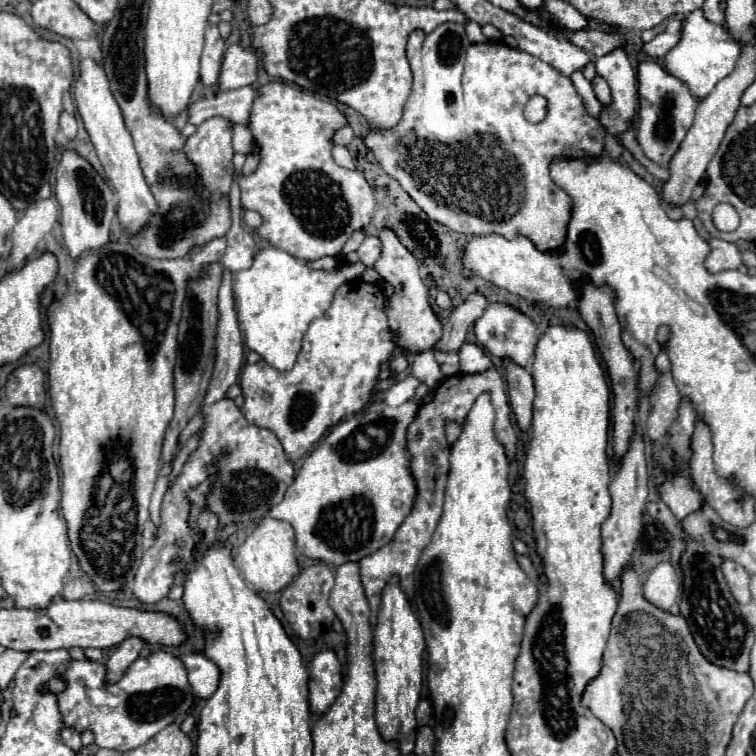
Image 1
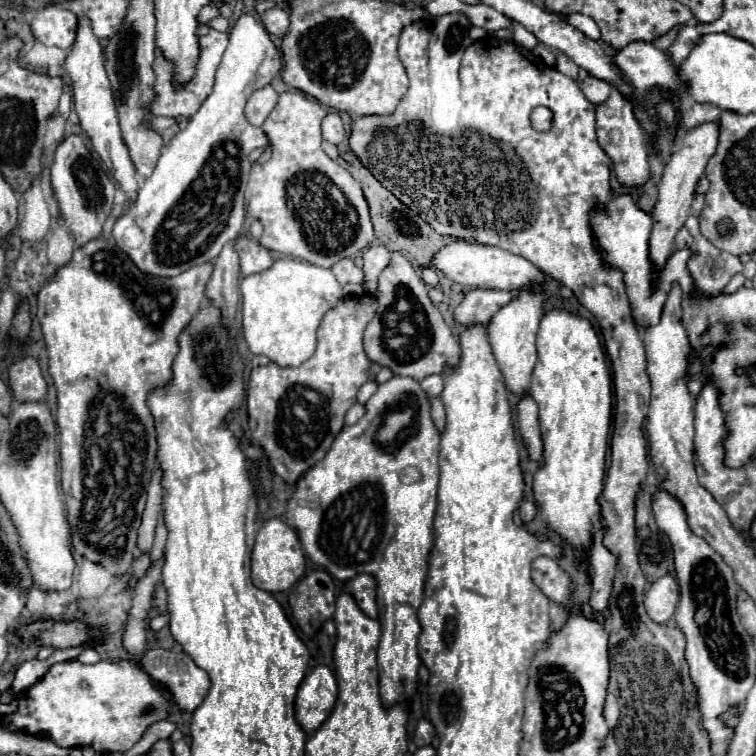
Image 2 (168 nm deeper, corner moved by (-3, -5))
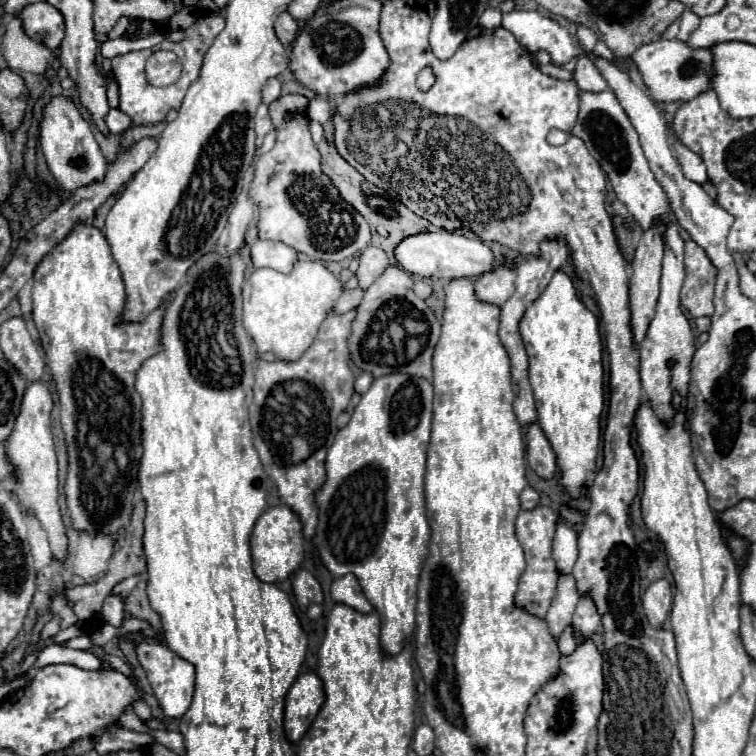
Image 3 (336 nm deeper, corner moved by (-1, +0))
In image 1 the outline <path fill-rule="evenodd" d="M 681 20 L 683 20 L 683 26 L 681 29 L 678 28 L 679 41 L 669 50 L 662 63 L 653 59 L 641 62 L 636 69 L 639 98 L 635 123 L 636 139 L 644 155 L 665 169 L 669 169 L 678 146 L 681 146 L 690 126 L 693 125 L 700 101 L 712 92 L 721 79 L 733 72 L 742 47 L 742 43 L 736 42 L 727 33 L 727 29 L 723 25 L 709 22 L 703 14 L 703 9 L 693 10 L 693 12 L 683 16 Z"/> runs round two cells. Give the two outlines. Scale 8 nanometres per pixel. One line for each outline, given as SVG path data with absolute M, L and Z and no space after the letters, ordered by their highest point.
M695 9L681 20L683 26L681 29L678 28L679 41L669 50L662 63L670 74L689 86L694 98L701 101L712 92L721 79L733 72L740 56L742 43L736 42L723 25L709 22L703 14L703 9Z
M659 60L641 62L636 69L638 81L638 111L636 112L636 139L644 155L661 168L669 169L678 146L693 125L698 98L690 93L689 86L670 74Z

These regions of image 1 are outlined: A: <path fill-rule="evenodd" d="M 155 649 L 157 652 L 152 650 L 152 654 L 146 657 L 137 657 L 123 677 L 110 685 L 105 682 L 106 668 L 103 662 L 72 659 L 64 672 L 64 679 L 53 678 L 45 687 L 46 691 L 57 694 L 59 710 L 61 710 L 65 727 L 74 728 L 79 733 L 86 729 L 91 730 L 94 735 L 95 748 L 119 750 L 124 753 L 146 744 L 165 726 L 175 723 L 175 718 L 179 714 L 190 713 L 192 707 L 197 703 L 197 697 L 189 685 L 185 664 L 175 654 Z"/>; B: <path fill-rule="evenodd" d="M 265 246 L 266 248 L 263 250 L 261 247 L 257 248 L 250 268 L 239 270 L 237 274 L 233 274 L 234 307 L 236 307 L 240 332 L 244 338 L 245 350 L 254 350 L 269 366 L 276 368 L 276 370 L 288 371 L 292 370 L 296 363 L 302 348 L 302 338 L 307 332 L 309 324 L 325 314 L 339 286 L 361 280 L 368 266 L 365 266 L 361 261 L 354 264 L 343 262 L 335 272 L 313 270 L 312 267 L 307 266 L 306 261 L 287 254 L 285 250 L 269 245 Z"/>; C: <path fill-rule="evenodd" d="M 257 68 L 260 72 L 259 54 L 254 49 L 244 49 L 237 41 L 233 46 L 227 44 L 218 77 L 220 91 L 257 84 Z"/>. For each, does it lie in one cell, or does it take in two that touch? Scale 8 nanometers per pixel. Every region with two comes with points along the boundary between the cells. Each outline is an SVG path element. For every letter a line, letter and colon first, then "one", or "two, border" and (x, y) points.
A: one
B: one
C: one

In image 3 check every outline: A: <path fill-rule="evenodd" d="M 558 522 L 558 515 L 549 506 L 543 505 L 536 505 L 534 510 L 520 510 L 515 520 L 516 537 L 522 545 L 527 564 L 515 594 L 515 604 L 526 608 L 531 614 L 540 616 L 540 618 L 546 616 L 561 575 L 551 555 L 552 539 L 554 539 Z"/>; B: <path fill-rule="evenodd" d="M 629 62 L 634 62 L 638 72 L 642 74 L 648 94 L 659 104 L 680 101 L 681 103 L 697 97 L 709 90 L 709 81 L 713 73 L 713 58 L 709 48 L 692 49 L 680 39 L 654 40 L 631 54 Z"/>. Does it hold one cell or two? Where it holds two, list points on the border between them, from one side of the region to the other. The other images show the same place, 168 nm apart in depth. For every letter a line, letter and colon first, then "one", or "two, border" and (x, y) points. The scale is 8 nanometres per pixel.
A: one
B: one

